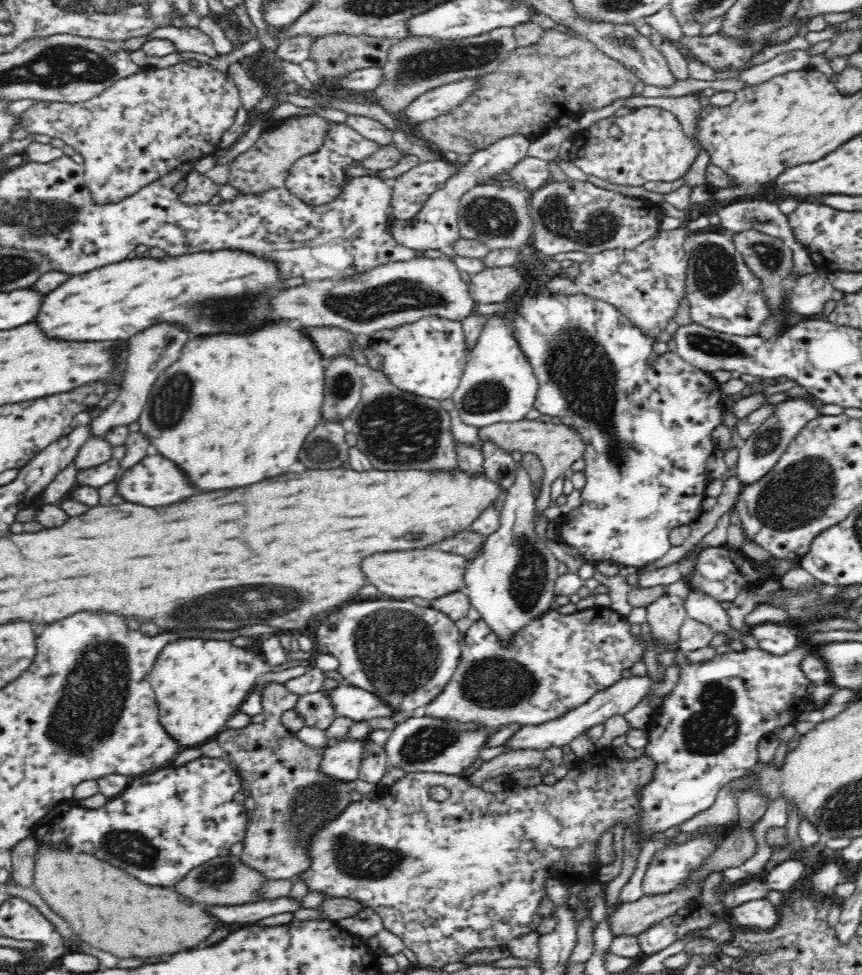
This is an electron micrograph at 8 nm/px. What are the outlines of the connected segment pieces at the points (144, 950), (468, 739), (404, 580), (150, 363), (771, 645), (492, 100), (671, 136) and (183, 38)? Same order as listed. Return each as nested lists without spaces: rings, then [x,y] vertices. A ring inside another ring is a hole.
[[[37,843],[36,846],[38,850],[32,866],[34,872],[31,888],[34,888],[50,909],[68,921],[85,943],[88,942],[88,945],[98,950],[110,952],[120,958],[145,959],[150,956],[164,956],[196,946],[219,926],[218,921],[206,913],[210,906],[190,902],[190,898],[184,898],[178,892],[138,882],[132,874],[124,872],[122,868],[110,866],[108,862],[88,856],[86,852],[72,852],[70,848],[50,848],[45,843]]]
[[[410,717],[398,723],[392,732],[392,736],[385,744],[389,765],[401,768],[406,773],[441,773],[446,775],[458,775],[478,759],[484,740],[490,733],[476,727],[476,723],[458,723],[458,721],[443,721],[430,717]]]
[[[406,550],[406,552],[390,552],[390,554],[372,554],[370,558],[362,560],[362,572],[366,574],[368,582],[378,588],[380,594],[392,596],[396,600],[402,598],[425,598],[434,600],[444,594],[464,590],[464,566],[469,559],[457,554],[444,554],[440,550]]]
[[[162,322],[162,324],[150,326],[150,330],[140,330],[138,334],[128,339],[126,368],[122,382],[117,387],[118,397],[92,422],[91,431],[94,437],[104,436],[110,428],[128,426],[139,420],[158,375],[180,358],[183,346],[190,338],[192,338],[190,332],[183,326]]]
[[[764,623],[746,631],[756,639],[758,649],[775,656],[786,656],[794,652],[801,641],[796,634],[792,634],[791,626],[788,624]]]
[[[548,30],[532,46],[516,47],[497,71],[482,75],[483,85],[450,114],[420,122],[418,132],[433,148],[436,147],[442,152],[474,155],[478,150],[486,150],[498,142],[498,139],[510,134],[523,134],[533,140],[551,129],[561,116],[573,117],[574,114],[604,108],[618,98],[630,98],[634,95],[634,85],[638,81],[639,78],[629,68],[598,50],[588,39],[578,39],[562,32]]]
[[[656,106],[643,107],[632,110],[629,114],[620,117],[608,117],[597,121],[588,129],[579,131],[572,139],[569,161],[588,176],[596,176],[601,180],[618,184],[620,186],[643,186],[648,182],[675,182],[684,178],[688,170],[695,163],[701,150],[696,145],[696,141],[690,139],[677,117],[664,108]],[[616,122],[622,135],[612,137],[610,135],[610,125]]]
[[[172,25],[152,30],[146,34],[147,40],[168,40],[180,52],[196,52],[216,58],[219,52],[215,49],[213,40],[199,27],[174,27]]]

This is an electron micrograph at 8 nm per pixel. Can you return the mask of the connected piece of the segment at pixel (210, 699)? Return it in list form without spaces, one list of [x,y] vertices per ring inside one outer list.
[[[231,636],[219,639],[184,638],[164,646],[158,656],[152,674],[149,674],[151,688],[156,692],[160,708],[160,722],[166,732],[182,746],[196,746],[200,742],[216,738],[224,724],[256,688],[259,675],[280,672],[292,666],[311,667],[312,661],[286,662],[278,667],[269,667],[261,657],[246,647],[234,646]]]

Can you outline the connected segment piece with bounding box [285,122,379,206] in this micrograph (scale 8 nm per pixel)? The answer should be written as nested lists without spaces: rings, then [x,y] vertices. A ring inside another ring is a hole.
[[[345,122],[332,123],[323,144],[316,154],[300,158],[290,168],[286,178],[285,188],[307,206],[326,206],[326,203],[337,199],[344,192],[346,184],[352,180],[352,177],[347,175],[347,170],[361,166],[359,163],[372,156],[379,147],[377,142],[365,139]]]

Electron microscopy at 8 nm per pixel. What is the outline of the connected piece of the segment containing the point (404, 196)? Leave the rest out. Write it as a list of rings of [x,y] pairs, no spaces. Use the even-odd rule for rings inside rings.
[[[436,160],[426,162],[402,174],[392,186],[391,208],[394,217],[403,222],[412,222],[418,218],[418,212],[430,195],[460,172],[462,166],[457,162]]]

